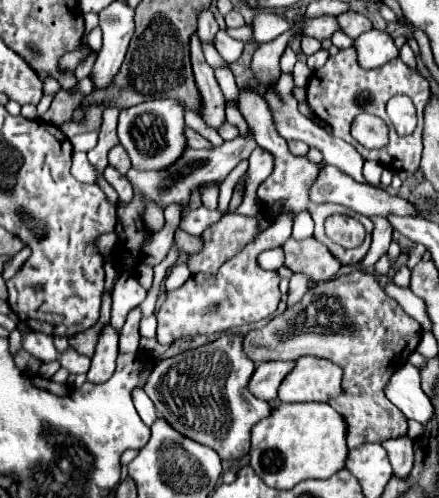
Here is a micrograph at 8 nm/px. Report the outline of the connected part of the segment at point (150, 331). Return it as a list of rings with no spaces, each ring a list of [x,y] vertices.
[[[154,316],[142,318],[142,322],[140,322],[140,336],[144,336],[144,338],[154,338],[156,336],[156,318]]]

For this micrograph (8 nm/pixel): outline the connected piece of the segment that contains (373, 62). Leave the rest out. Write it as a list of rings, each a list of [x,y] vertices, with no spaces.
[[[368,30],[360,34],[354,46],[358,50],[358,62],[364,68],[378,68],[398,56],[398,48],[392,36],[382,30]]]

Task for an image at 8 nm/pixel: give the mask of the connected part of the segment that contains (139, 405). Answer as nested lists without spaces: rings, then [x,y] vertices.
[[[136,388],[132,392],[132,398],[134,398],[134,406],[142,418],[142,422],[146,426],[152,426],[154,420],[156,420],[156,408],[154,408],[154,402],[146,396],[146,392],[142,388]]]

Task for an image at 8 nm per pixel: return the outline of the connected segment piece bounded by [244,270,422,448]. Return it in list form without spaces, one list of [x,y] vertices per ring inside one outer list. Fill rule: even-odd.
[[[352,270],[350,274],[336,276],[328,282],[318,282],[314,288],[310,288],[302,300],[288,306],[280,316],[272,318],[266,326],[250,330],[244,338],[244,352],[254,362],[266,362],[266,360],[298,360],[300,356],[320,356],[334,364],[338,364],[344,370],[342,378],[342,394],[330,400],[330,404],[346,418],[348,422],[348,448],[358,448],[366,442],[384,442],[390,438],[406,436],[408,432],[408,420],[406,416],[394,408],[394,404],[386,398],[384,388],[390,380],[390,376],[402,368],[408,362],[408,356],[416,350],[420,342],[422,328],[420,324],[410,318],[400,304],[390,298],[376,276],[366,270]]]

